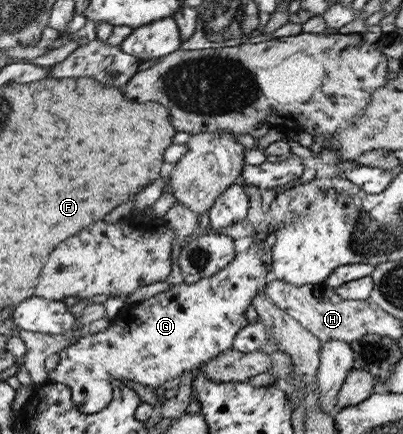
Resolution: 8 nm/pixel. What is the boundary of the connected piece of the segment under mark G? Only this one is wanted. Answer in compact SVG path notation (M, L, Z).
M267 221L263 238L259 238L263 243L258 244L255 239L245 250L237 251L233 261L213 276L201 277L192 284L184 282L171 286L147 300L125 305L113 318L111 326L96 334L81 337L75 344L62 350L58 354L60 360L56 368L45 375L46 380L67 385L75 408L90 415L109 405L113 394L113 379L119 379L121 382L134 380L151 388L162 388L165 381L178 379L186 371L195 372L201 368L201 363L231 349L237 332L248 322L245 312L252 305L253 296L259 288L266 288L269 281L267 260L271 262L271 248L275 244L273 226L279 228L279 223Z

